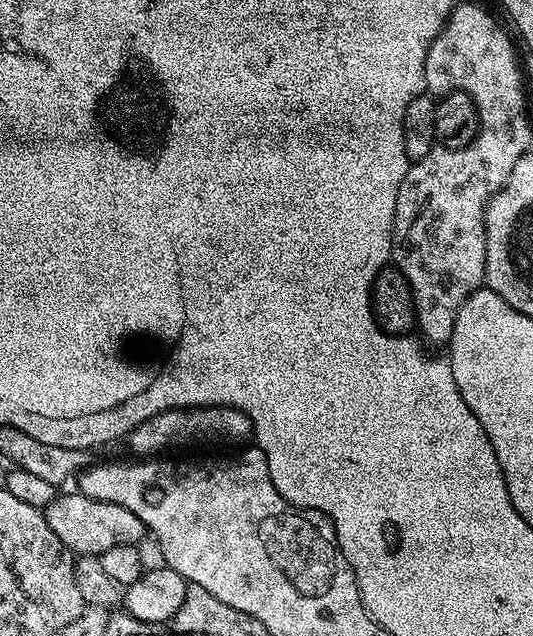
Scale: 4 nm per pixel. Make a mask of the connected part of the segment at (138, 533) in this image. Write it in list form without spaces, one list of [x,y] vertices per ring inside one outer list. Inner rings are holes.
[[[80,492],[58,493],[45,503],[43,513],[51,532],[59,536],[66,550],[77,556],[82,554],[100,556],[103,552],[107,552],[107,548],[137,546],[147,534],[143,520],[139,520],[135,512],[114,502],[100,502],[89,498]]]

